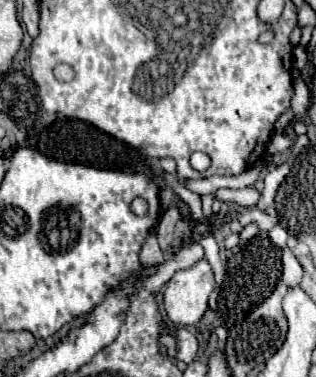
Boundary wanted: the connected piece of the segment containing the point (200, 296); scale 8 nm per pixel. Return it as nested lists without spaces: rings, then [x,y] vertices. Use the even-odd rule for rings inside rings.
[[[206,260],[190,270],[176,272],[164,290],[164,310],[174,326],[194,326],[208,310],[208,298],[214,290],[214,274]]]

